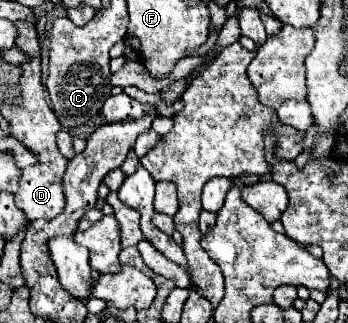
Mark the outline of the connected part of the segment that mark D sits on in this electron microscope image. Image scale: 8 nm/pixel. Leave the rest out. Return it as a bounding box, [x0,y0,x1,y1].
[17,163,65,221]

